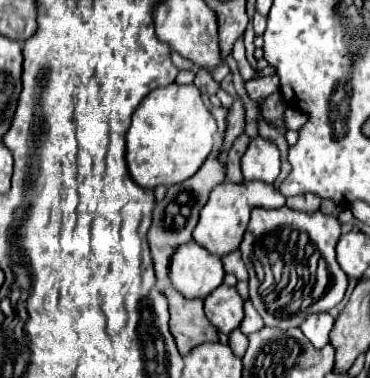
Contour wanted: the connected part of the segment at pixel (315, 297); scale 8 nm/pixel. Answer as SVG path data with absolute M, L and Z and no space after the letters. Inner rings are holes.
M286 206L280 209L267 210L266 208L254 208L252 210L252 218L248 222L248 230L244 234L244 240L240 244L240 252L242 252L242 258L246 262L246 268L250 272L250 300L252 304L256 306L256 310L262 314L266 326L274 326L274 328L280 328L280 330L288 330L288 328L296 328L300 326L308 314L316 314L316 312L328 312L330 308L334 308L338 302L342 302L344 294L346 294L346 286L348 286L348 276L342 272L342 268L338 266L336 262L336 252L334 252L334 246L336 242L340 240L340 222L332 216L326 216L324 214L302 214L302 212L294 212ZM276 228L292 228L292 230L300 230L300 232L306 232L310 242L314 244L314 254L308 258L310 266L306 270L306 274L302 278L298 278L298 286L294 288L286 288L286 296L270 296L264 292L264 278L266 278L266 268L264 268L264 274L260 276L260 272L256 270L256 264L252 262L252 256L256 256L256 250L258 250L258 242L272 230Z

